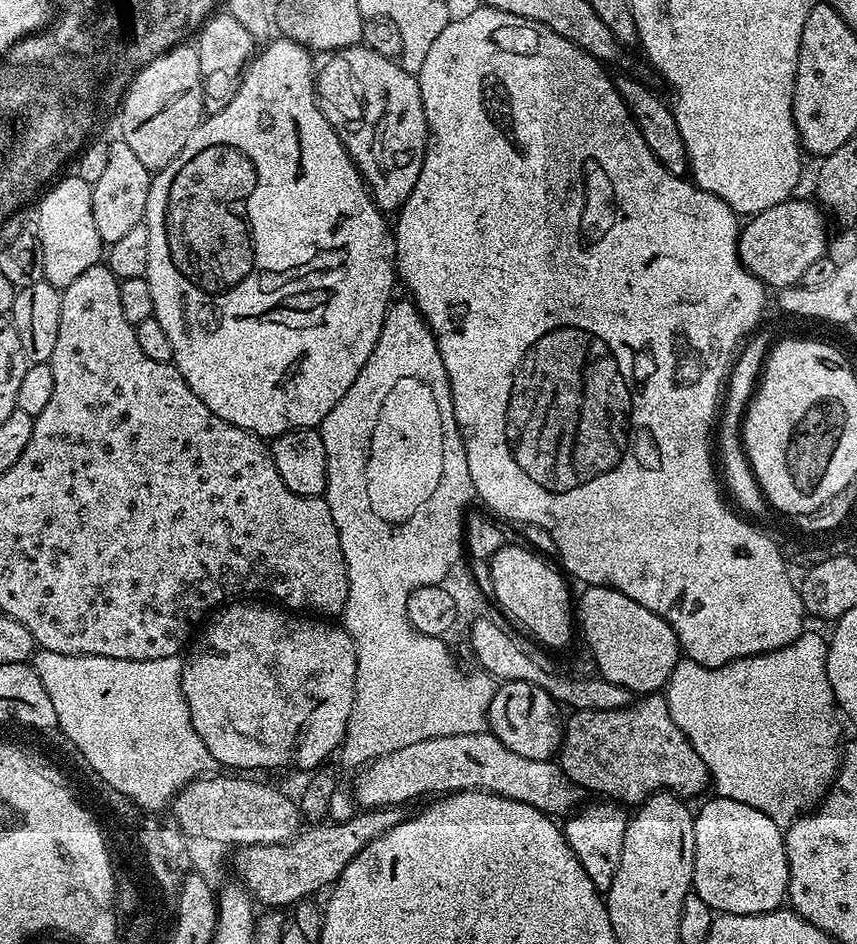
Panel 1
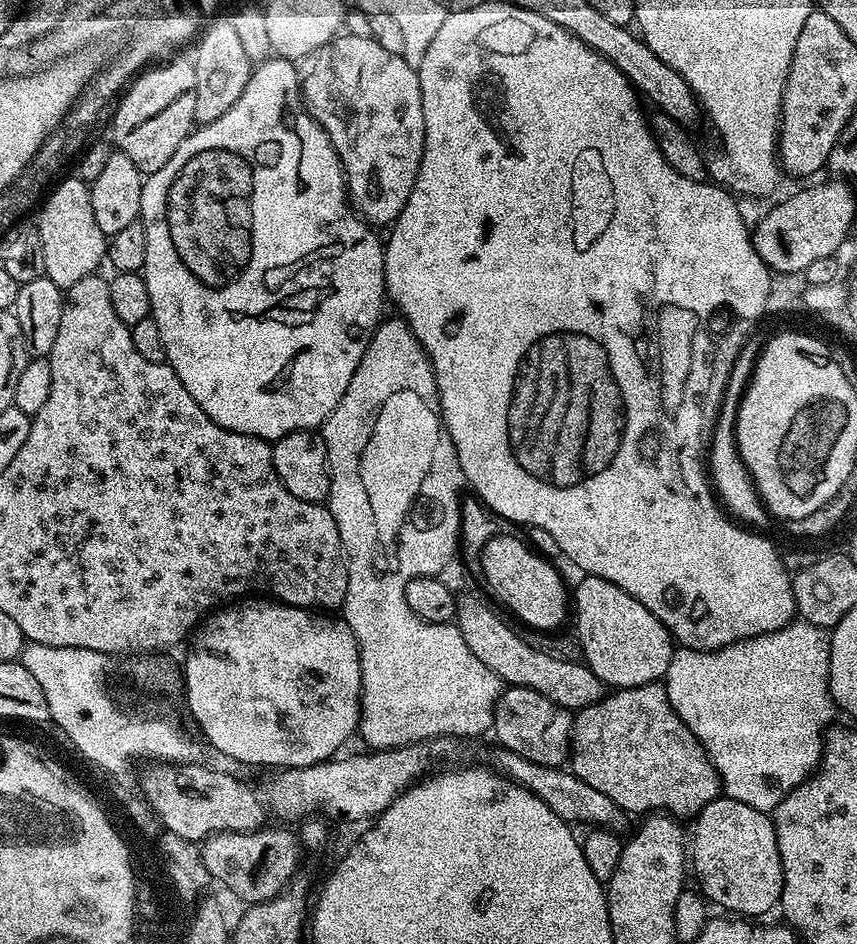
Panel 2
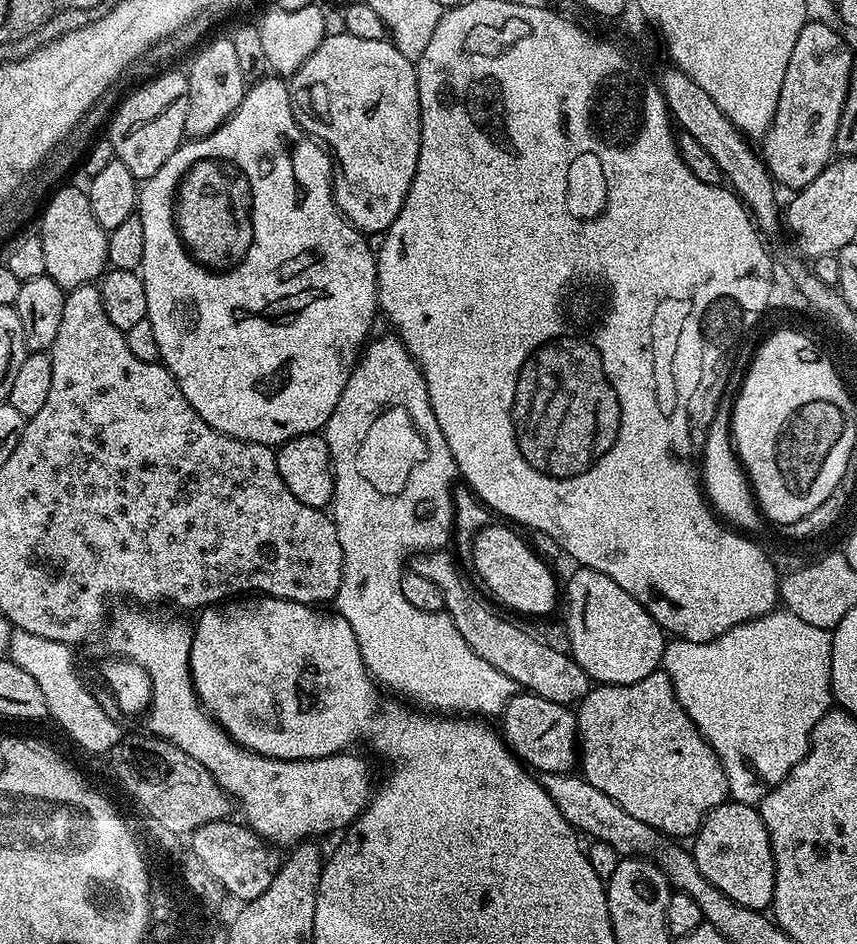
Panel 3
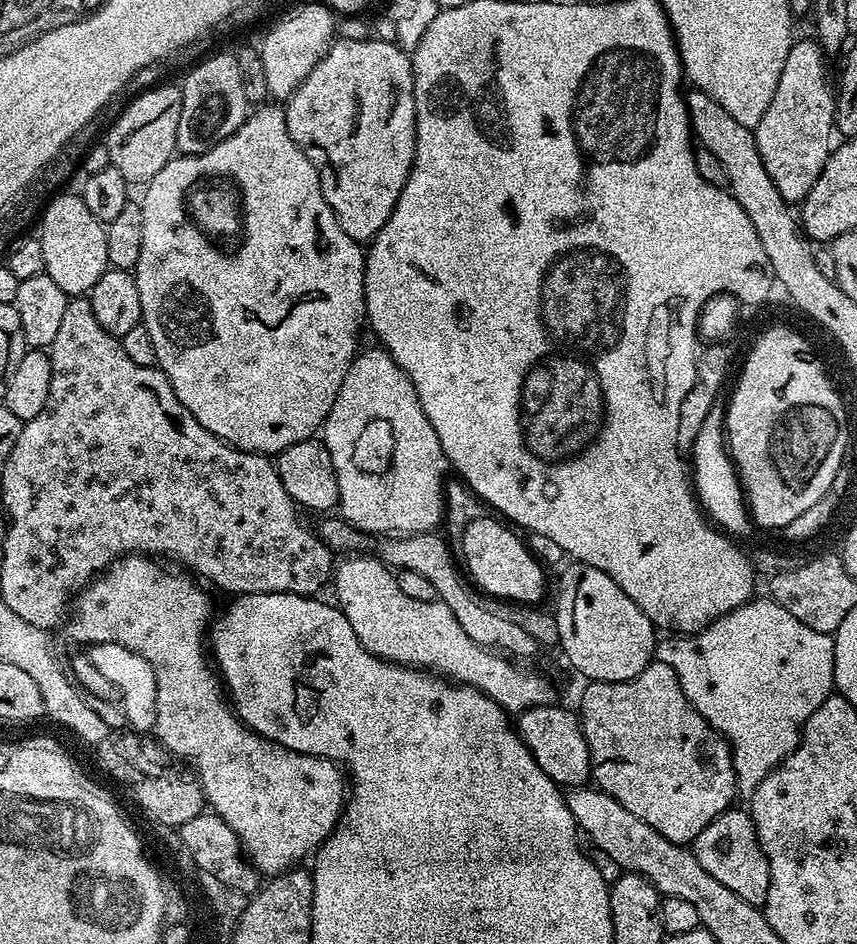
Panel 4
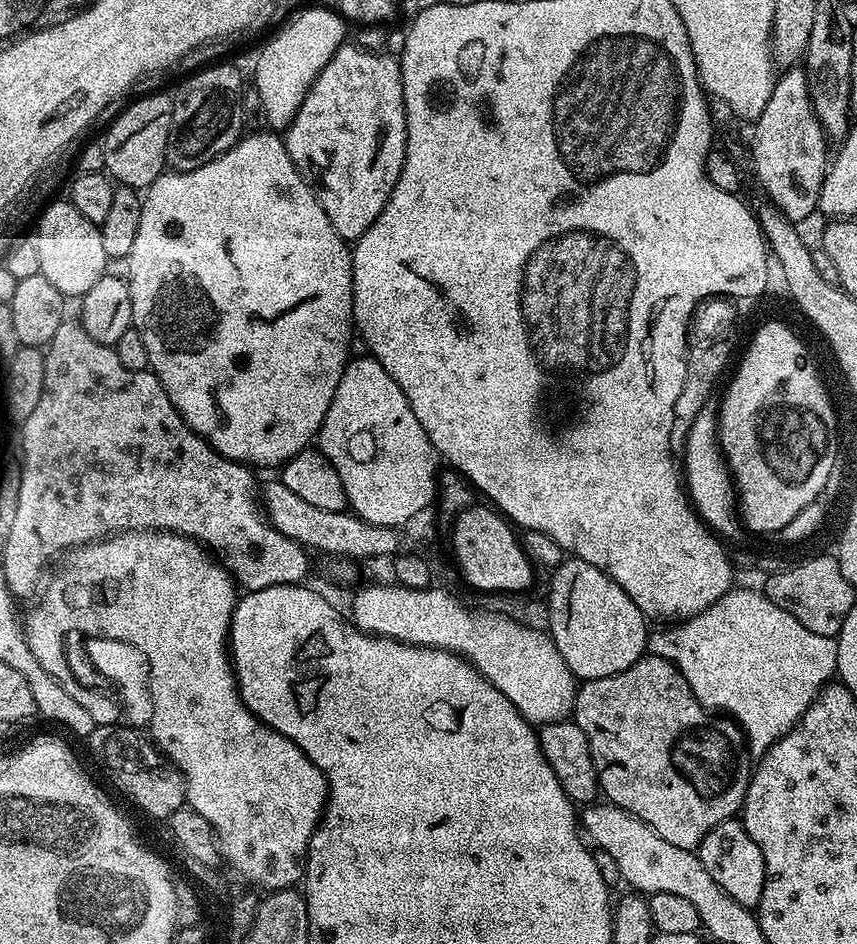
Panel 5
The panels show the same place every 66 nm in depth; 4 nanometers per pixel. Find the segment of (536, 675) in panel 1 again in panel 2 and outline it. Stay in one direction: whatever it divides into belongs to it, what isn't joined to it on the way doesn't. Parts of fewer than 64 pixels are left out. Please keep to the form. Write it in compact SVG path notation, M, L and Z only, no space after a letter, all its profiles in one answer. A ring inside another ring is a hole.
M461 595L457 599L454 628L462 634L462 638L466 638L466 646L470 646L471 652L485 666L490 666L490 670L494 670L505 685L538 690L538 694L550 698L550 702L569 710L594 706L594 702L606 695L606 686L587 664L559 660L533 648L525 637L523 640L494 609L487 608L476 596Z

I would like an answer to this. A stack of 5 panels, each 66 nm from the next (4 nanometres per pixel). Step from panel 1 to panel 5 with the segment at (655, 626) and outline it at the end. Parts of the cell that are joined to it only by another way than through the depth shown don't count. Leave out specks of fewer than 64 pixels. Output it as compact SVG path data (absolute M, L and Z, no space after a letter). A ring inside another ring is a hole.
M575 558L565 559L551 576L552 589L546 595L550 635L577 681L610 678L610 674L634 666L645 655L650 644L649 621L618 582L598 570L598 566Z

